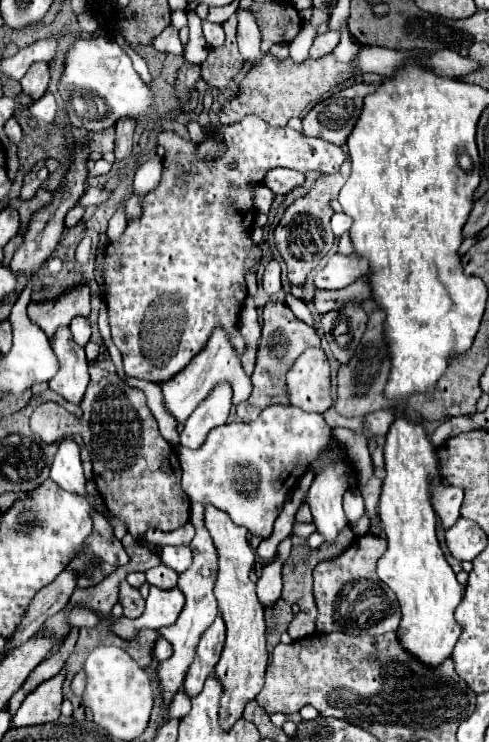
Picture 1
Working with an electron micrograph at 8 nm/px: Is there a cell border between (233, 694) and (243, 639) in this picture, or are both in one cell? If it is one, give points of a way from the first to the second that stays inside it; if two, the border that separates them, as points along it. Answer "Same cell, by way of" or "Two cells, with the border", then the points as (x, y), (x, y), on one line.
Same cell, by way of (239, 693)

